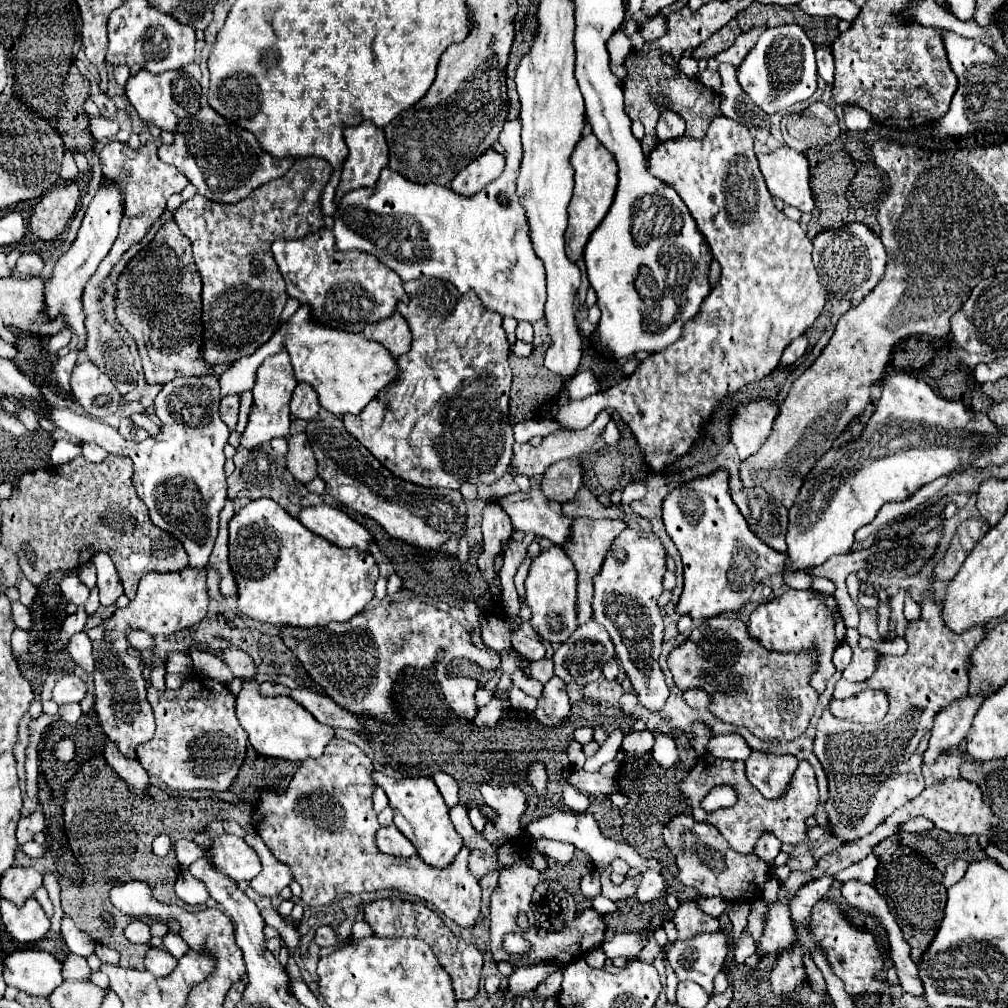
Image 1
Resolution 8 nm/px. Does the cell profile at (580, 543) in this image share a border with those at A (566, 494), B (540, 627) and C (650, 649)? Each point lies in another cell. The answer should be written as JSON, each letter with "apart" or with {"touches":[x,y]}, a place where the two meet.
{"A":"apart","B":{"touches":[576,581]},"C":{"touches":[600,568]}}

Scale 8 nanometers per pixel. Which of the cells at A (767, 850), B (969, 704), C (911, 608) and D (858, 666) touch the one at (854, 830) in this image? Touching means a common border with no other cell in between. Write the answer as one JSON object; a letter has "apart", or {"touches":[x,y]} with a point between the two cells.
{"A":"apart","B":{"touches":[933,725]},"C":{"touches":[919,615]},"D":{"touches":[866,678]}}

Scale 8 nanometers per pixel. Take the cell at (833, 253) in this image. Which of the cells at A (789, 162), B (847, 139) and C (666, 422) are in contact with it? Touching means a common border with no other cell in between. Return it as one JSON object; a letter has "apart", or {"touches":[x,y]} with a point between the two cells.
{"A":"apart","B":{"touches":[846,224]},"C":{"touches":[815,270]}}

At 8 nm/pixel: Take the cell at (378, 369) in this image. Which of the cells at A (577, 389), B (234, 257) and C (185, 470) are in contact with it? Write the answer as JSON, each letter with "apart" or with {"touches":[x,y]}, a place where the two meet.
{"A":"apart","B":{"touches":[259,347]},"C":{"touches":[219,387]}}

